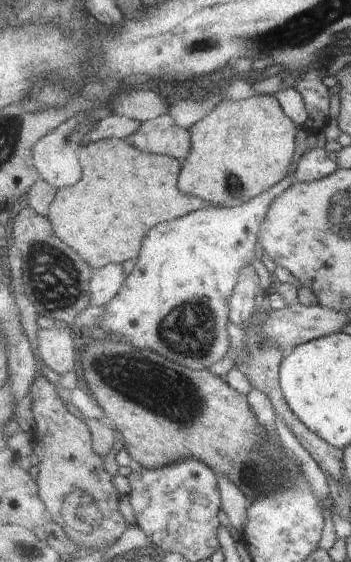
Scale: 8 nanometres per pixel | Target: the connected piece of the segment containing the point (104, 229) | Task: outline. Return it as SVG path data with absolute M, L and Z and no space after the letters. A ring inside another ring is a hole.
M112 136L111 140L100 140L80 149L80 161L83 169L83 178L71 188L58 189L55 202L51 204L49 218L57 236L66 242L73 250L77 250L85 262L93 268L103 268L111 262L125 262L138 260L141 254L143 240L151 228L161 222L175 220L187 216L201 208L211 206L209 202L187 196L179 190L179 172L183 162L171 156L153 156L148 152L141 152L139 148L131 146L125 140Z

